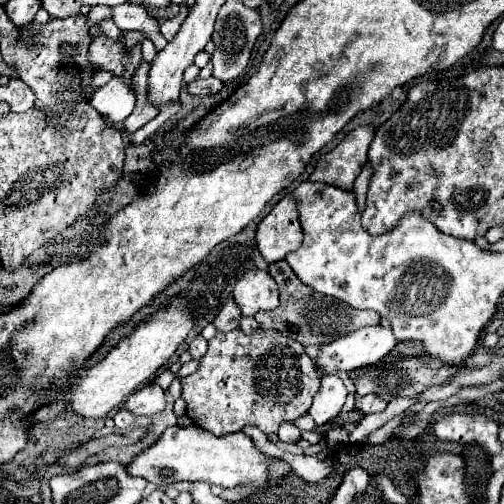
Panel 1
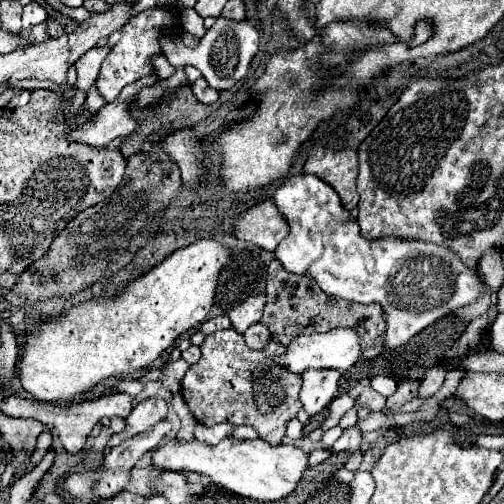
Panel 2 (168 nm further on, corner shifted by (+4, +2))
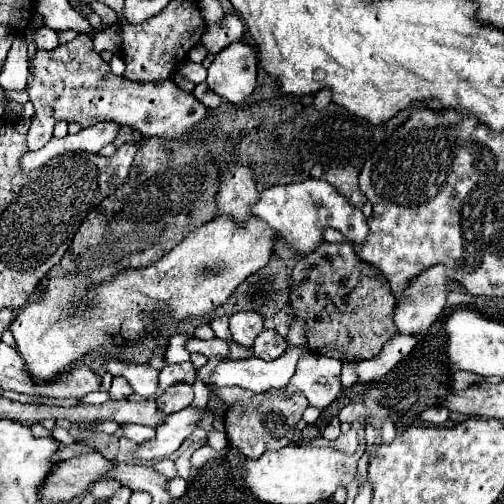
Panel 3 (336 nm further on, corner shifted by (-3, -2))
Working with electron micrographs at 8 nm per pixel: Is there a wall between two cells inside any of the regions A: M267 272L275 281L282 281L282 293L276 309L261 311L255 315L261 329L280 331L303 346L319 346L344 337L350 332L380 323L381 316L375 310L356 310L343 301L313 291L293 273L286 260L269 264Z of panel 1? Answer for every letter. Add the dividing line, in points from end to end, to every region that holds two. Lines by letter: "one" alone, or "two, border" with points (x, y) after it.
A: one

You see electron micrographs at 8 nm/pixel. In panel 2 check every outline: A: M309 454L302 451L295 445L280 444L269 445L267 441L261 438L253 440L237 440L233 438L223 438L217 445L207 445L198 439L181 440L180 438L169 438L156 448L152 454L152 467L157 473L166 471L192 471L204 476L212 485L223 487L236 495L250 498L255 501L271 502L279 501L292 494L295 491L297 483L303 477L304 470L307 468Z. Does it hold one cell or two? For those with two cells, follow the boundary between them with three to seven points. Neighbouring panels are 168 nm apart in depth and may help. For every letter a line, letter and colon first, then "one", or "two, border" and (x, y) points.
A: one

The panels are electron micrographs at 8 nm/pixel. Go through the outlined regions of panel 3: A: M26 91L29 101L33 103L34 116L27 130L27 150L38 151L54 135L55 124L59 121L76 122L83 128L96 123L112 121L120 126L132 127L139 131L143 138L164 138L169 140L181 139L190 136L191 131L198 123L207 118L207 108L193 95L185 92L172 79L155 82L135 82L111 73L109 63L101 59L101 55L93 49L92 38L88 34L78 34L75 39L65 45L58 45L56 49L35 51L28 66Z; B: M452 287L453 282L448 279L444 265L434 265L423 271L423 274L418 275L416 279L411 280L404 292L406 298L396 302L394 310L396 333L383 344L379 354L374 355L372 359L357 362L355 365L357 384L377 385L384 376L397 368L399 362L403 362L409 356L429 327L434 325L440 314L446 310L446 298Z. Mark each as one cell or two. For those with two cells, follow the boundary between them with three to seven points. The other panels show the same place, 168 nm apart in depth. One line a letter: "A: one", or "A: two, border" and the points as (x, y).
A: one
B: two, border (396, 330), (413, 333), (422, 331), (424, 333)

